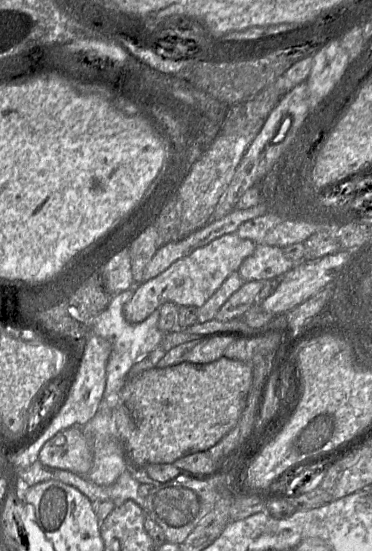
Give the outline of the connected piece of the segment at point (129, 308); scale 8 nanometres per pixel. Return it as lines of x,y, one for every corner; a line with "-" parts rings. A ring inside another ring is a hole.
229,233
194,250
172,263
158,276
135,284
133,297
123,307
125,320
130,324
139,323
165,302
200,308
232,272
238,271
243,260
250,256
255,248
256,244
253,241
242,239
236,233

